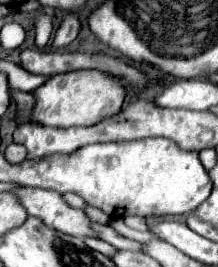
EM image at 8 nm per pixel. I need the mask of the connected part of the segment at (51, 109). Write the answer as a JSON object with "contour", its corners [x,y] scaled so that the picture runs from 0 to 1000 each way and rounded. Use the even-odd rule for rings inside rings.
{"contour":[[[440,258],[321,266],[239,281],[202,318],[156,333],[165,393],[147,401],[147,453],[220,476],[404,476],[477,438],[523,438],[569,386],[569,318],[532,288],[505,288]]]}

